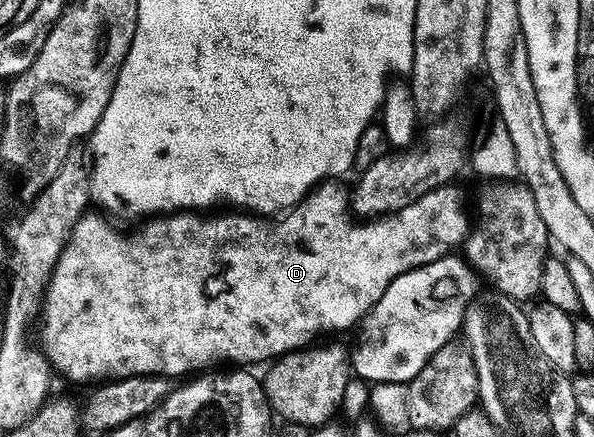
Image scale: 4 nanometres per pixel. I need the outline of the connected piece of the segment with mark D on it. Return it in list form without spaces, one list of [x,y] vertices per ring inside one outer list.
[[[324,182],[318,188],[311,189],[303,201],[282,217],[284,220],[276,228],[267,224],[271,222],[258,215],[244,214],[239,210],[227,210],[224,216],[200,214],[195,210],[159,214],[154,218],[144,219],[140,223],[144,224],[136,232],[122,232],[121,229],[114,228],[110,224],[112,221],[98,211],[95,211],[96,213],[88,211],[80,215],[73,226],[70,238],[67,239],[67,244],[57,258],[55,269],[51,272],[51,280],[47,284],[46,292],[43,293],[41,305],[43,325],[39,328],[39,340],[37,339],[43,357],[47,359],[50,367],[58,375],[60,372],[65,379],[95,380],[91,382],[103,382],[108,378],[120,376],[176,378],[175,376],[185,373],[189,368],[197,368],[201,364],[214,365],[211,364],[214,360],[235,360],[231,362],[239,366],[255,366],[251,364],[259,364],[262,360],[271,362],[285,353],[310,345],[312,343],[310,340],[314,336],[321,335],[322,332],[343,332],[351,327],[354,329],[381,298],[381,294],[385,294],[385,289],[388,288],[389,282],[393,282],[393,278],[401,278],[401,274],[409,270],[420,268],[429,262],[437,262],[437,258],[458,249],[468,236],[469,225],[467,226],[467,216],[463,213],[463,196],[455,189],[454,183],[421,194],[401,210],[389,212],[386,216],[378,218],[367,218],[362,222],[353,218],[349,211],[348,189],[343,189],[339,184],[342,183]]]

